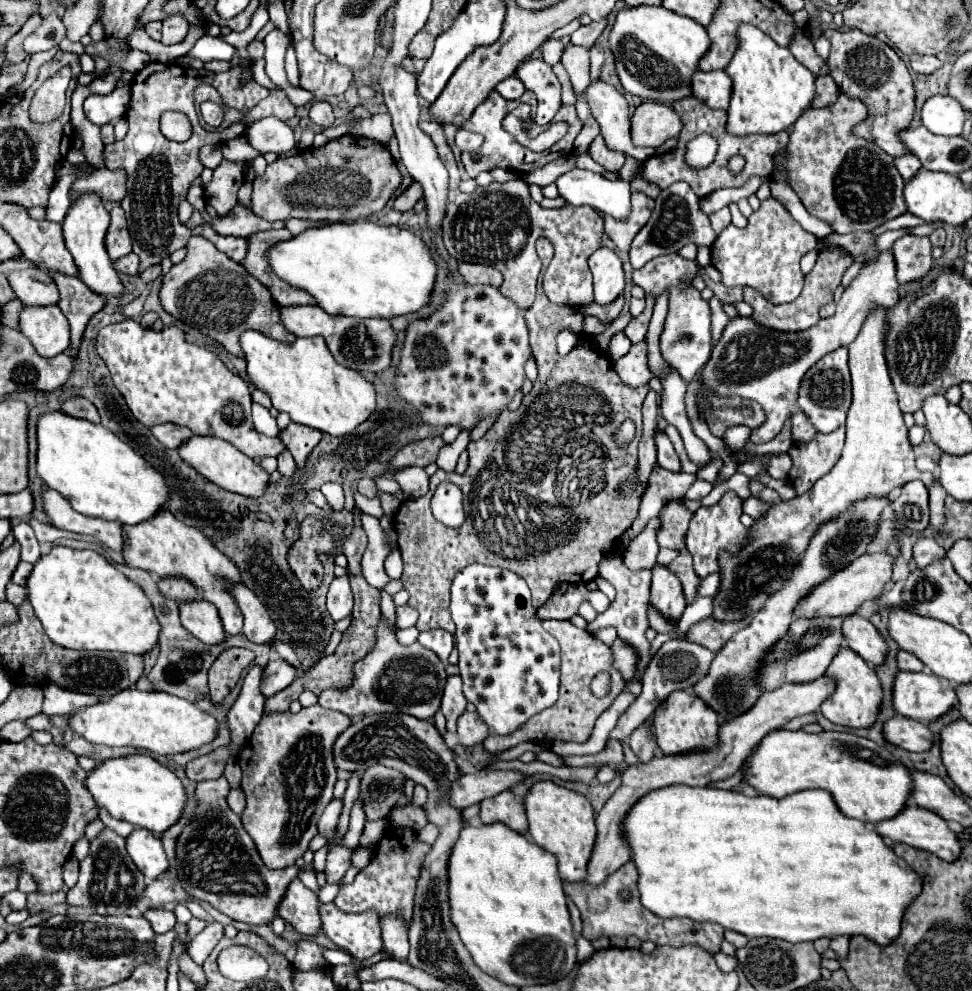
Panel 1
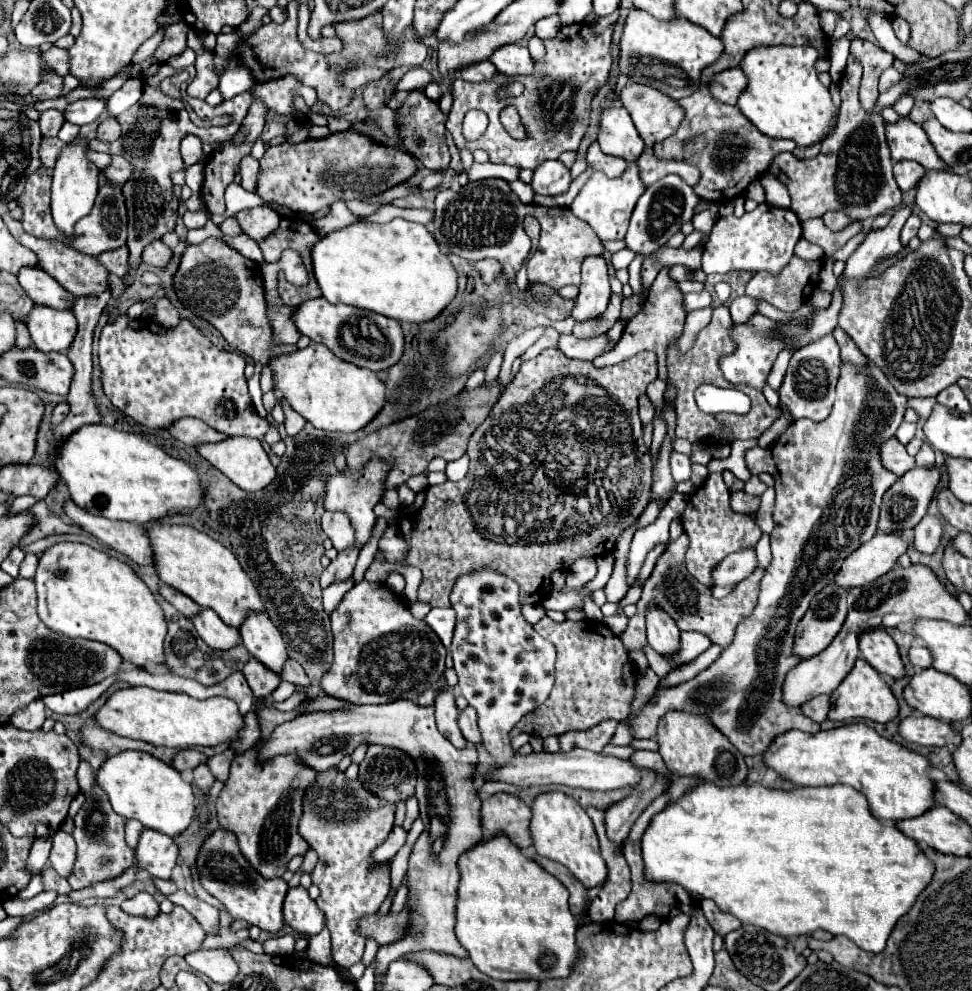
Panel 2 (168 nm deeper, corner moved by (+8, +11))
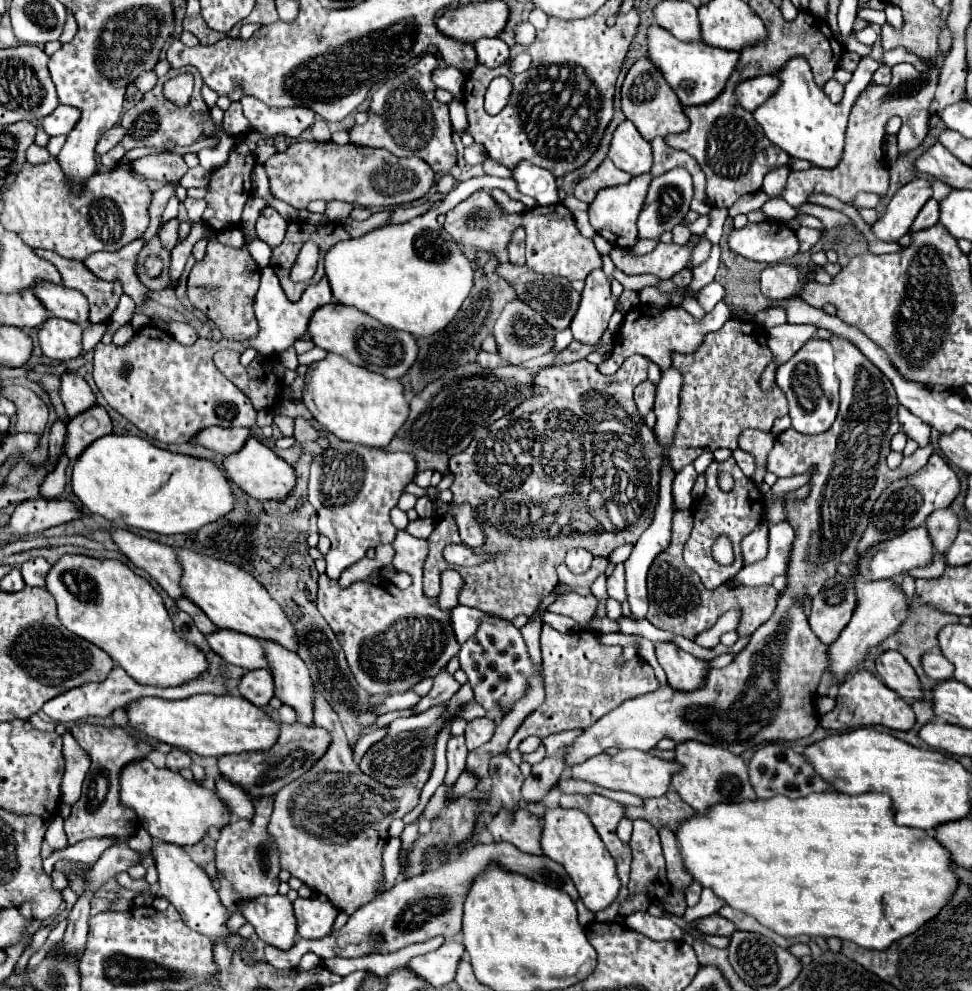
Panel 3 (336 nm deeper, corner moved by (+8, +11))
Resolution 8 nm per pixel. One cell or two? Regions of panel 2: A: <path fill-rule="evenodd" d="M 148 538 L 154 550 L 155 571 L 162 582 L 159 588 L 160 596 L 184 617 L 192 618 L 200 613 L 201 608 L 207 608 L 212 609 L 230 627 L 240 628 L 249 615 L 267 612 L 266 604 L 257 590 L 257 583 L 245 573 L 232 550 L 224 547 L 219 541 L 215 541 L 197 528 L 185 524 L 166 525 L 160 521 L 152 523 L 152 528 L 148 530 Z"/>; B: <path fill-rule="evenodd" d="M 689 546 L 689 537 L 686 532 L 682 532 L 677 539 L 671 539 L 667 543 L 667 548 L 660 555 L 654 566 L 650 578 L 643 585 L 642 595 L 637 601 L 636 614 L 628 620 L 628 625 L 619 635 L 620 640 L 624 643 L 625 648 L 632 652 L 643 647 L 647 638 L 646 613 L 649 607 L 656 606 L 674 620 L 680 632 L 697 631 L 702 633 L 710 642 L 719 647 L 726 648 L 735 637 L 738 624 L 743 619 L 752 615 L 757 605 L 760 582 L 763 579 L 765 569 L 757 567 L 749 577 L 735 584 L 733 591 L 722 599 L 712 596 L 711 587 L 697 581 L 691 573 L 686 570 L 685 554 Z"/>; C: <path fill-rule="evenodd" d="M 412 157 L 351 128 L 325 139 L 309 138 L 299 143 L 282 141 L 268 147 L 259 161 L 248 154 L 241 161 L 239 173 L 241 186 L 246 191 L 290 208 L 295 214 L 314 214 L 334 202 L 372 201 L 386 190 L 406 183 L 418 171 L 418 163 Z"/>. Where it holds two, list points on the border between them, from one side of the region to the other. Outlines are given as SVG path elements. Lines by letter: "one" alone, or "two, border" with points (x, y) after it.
A: two, border (162, 583), (184, 592), (200, 608)
B: one
C: two, border (259, 161), (256, 182), (257, 192)

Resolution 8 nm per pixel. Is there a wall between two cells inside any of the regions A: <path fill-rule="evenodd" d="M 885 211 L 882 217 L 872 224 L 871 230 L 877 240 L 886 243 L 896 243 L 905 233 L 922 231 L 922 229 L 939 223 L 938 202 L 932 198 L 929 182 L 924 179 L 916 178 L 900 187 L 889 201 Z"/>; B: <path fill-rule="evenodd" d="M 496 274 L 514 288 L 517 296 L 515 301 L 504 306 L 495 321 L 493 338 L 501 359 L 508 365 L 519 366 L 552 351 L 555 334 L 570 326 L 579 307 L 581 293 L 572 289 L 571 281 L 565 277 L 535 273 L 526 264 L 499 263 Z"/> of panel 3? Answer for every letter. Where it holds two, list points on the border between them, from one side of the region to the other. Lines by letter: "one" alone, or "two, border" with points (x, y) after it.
A: two, border (931, 198), (919, 209), (913, 218), (910, 226), (911, 231)
B: two, border (517, 298), (533, 308), (556, 332)

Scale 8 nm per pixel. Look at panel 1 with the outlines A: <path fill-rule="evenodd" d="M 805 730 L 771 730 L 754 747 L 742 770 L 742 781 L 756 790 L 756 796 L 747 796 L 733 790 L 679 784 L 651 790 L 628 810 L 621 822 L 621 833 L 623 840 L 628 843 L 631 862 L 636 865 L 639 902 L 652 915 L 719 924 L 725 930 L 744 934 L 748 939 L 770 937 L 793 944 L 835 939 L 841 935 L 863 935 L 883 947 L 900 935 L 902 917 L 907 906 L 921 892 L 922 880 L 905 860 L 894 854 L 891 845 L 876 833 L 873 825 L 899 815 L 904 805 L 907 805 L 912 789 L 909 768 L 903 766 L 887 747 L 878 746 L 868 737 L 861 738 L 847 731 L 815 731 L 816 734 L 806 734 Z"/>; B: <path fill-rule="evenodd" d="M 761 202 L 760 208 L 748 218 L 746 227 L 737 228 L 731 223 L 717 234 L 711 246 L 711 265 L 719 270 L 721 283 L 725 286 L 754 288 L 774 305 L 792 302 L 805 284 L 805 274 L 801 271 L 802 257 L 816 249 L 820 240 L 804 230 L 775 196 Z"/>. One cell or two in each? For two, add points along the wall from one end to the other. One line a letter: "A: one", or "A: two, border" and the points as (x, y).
A: two, border (758, 794), (781, 797), (808, 788), (824, 789), (842, 813), (872, 825)
B: one

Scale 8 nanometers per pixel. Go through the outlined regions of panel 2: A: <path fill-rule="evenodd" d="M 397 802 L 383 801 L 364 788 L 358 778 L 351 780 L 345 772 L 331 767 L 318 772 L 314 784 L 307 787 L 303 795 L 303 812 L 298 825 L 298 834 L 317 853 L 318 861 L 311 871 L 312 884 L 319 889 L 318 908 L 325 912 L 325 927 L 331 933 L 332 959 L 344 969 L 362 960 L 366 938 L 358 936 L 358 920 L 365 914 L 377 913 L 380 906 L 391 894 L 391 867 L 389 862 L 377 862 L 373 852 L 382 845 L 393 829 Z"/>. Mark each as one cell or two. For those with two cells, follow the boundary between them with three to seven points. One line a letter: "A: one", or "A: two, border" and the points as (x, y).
A: one

